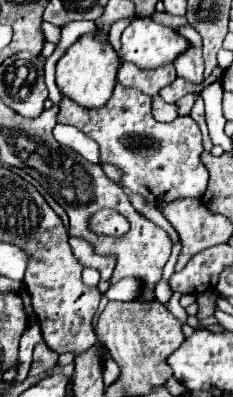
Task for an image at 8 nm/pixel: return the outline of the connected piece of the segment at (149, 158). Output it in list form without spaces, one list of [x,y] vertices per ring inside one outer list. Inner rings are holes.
[[[116,84],[112,98],[102,108],[84,108],[72,104],[66,96],[58,108],[58,122],[76,126],[96,140],[102,164],[110,162],[118,166],[124,172],[126,188],[142,194],[150,204],[162,208],[178,198],[202,198],[208,184],[208,172],[200,160],[200,154],[204,152],[200,128],[190,116],[160,124],[152,118],[150,96],[122,84]]]

